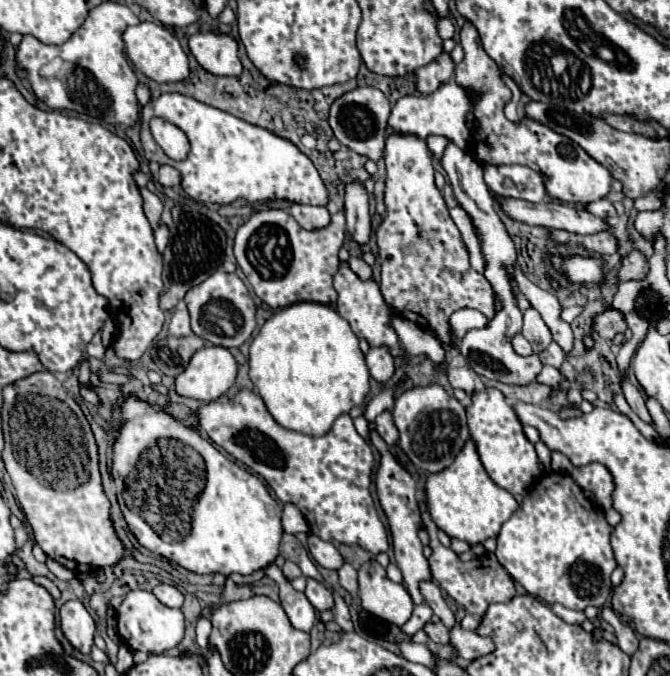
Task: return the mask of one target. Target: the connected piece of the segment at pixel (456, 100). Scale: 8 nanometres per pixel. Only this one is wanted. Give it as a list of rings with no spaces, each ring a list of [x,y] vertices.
[[[447,83],[441,85],[441,89],[437,89],[435,93],[429,95],[421,95],[421,97],[401,97],[395,105],[393,105],[393,113],[389,115],[387,121],[387,137],[393,133],[399,135],[415,135],[419,139],[427,139],[431,135],[443,135],[451,141],[455,141],[455,145],[459,147],[467,147],[469,141],[461,141],[461,121],[465,121],[465,115],[473,109],[471,107],[471,95],[461,89],[457,83]]]

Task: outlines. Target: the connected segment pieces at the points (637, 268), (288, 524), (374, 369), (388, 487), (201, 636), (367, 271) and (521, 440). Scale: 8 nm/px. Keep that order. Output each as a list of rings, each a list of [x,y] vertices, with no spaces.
[[[631,253],[629,257],[623,259],[623,267],[619,271],[619,277],[621,281],[629,281],[629,279],[643,279],[645,273],[647,273],[647,261],[641,253]]]
[[[291,503],[283,505],[281,525],[283,525],[283,531],[285,531],[285,533],[291,533],[291,535],[295,535],[295,533],[309,533],[309,525],[307,525],[305,517],[303,517],[301,511],[299,511],[295,505],[291,505]]]
[[[385,347],[369,349],[369,353],[365,355],[365,361],[367,361],[367,367],[369,367],[371,379],[375,379],[377,383],[385,385],[393,377],[395,363],[393,363],[389,349],[385,349]]]
[[[371,423],[371,441],[375,449],[379,451],[381,459],[377,465],[377,475],[375,475],[375,487],[377,487],[377,497],[379,503],[389,519],[389,529],[393,537],[393,551],[395,551],[395,561],[403,573],[405,585],[413,597],[415,603],[423,603],[423,597],[419,593],[419,583],[425,579],[431,579],[429,563],[423,557],[423,545],[419,541],[419,529],[421,529],[421,509],[419,509],[419,499],[417,499],[417,483],[415,479],[395,461],[395,457],[389,453],[385,441],[381,441],[375,433],[375,423]]]
[[[200,617],[196,624],[196,643],[201,650],[208,650],[208,637],[212,630],[211,621],[208,618]]]
[[[351,257],[351,259],[349,259],[349,265],[351,265],[351,269],[353,269],[361,279],[371,279],[373,269],[371,269],[361,257]]]
[[[481,389],[471,397],[471,405],[467,407],[467,421],[471,429],[471,439],[477,445],[477,453],[489,477],[503,489],[513,495],[523,495],[525,489],[539,475],[537,469],[537,453],[533,443],[525,437],[523,427],[513,413],[511,405],[505,401],[503,393],[497,389]]]

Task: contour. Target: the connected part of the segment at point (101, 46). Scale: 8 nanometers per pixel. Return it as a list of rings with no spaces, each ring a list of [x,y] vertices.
[[[101,3],[89,11],[85,23],[63,45],[45,45],[37,37],[25,35],[19,45],[15,65],[19,69],[27,71],[27,79],[31,83],[33,93],[37,95],[37,99],[41,99],[51,109],[77,111],[77,113],[89,115],[105,125],[133,127],[139,121],[139,103],[135,97],[135,87],[139,85],[139,81],[125,57],[125,49],[123,49],[123,41],[121,41],[121,33],[125,31],[127,23],[135,23],[135,25],[139,23],[139,17],[127,5]]]

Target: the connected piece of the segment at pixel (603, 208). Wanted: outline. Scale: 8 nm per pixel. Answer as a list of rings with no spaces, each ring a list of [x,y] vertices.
[[[599,199],[599,201],[595,201],[595,203],[589,203],[589,205],[585,205],[585,209],[587,209],[589,213],[601,217],[601,219],[609,219],[609,217],[615,217],[615,215],[617,215],[617,213],[615,213],[615,207],[613,207],[611,201],[607,201],[607,199]]]

